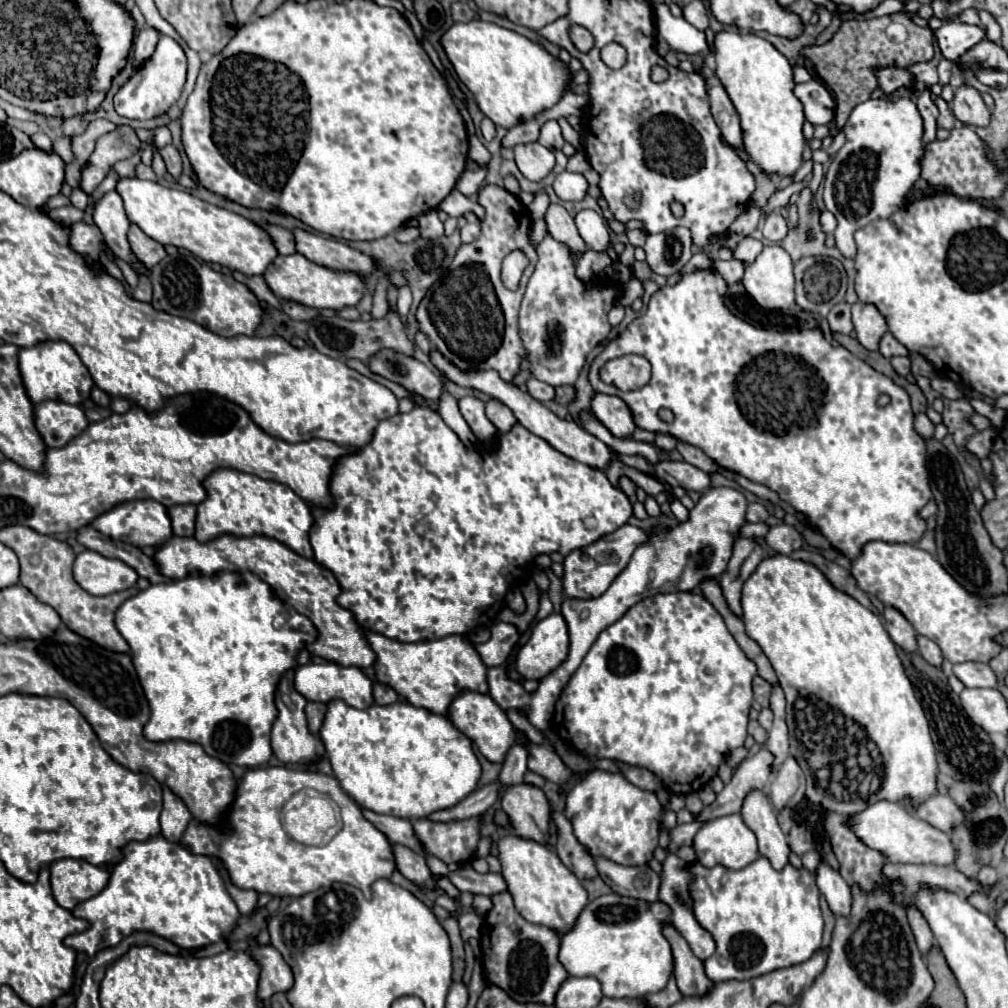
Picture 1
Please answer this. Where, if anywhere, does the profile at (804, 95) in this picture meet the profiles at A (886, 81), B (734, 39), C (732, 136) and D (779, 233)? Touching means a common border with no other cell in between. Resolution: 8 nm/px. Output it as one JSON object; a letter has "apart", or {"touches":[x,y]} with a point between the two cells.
{"A":"apart","B":{"touches":[800,102]},"C":"apart","D":"apart"}

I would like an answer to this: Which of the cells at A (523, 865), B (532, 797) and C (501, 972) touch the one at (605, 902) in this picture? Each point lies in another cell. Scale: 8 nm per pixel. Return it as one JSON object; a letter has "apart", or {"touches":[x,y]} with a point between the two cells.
{"A":{"touches":[575,919]},"B":"apart","C":{"touches":[558,958]}}

